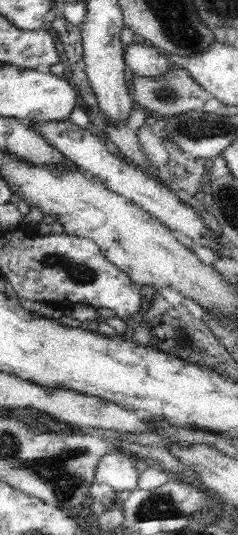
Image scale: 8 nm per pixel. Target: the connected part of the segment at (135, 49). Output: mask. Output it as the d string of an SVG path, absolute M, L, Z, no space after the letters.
M146 43L127 45L123 57L128 69L146 78L156 78L166 74L175 65L169 61L167 55Z

